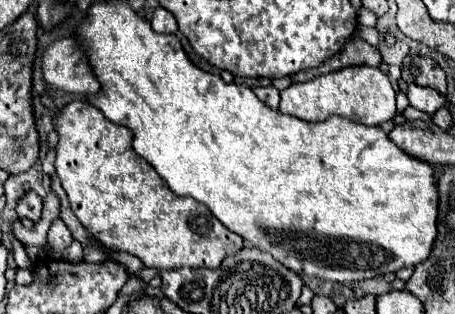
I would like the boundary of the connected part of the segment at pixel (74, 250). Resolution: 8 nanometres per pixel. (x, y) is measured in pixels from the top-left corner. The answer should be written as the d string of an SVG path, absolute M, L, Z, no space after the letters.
M74 240L74 242L64 250L63 259L72 263L80 262L82 260L82 244Z

